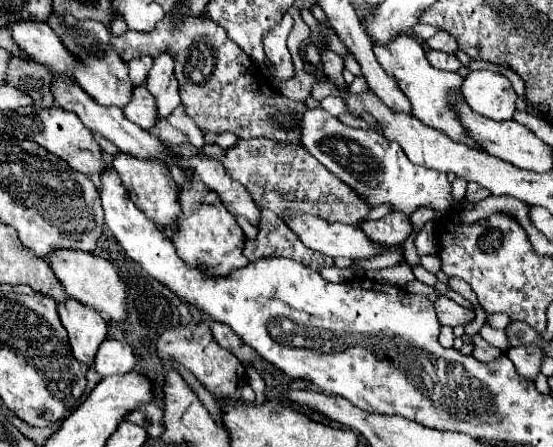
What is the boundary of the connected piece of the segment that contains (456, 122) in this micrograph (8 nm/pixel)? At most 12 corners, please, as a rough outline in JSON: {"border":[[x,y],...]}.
{"border":[[401,36],[373,44],[383,70],[411,100],[413,116],[469,148],[449,96],[457,72],[433,68],[421,42]]}

